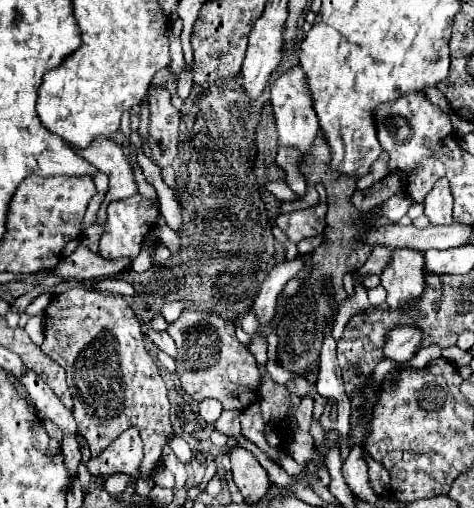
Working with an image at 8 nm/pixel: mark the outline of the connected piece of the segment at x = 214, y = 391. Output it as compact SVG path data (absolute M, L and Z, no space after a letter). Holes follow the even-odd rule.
M182 311L182 315L168 325L168 335L174 339L178 355L176 355L176 371L180 379L180 387L196 401L202 399L218 399L224 409L244 411L258 399L260 389L260 371L254 355L236 339L234 323L222 319L218 313L208 311ZM186 365L212 365L206 369L184 369Z

